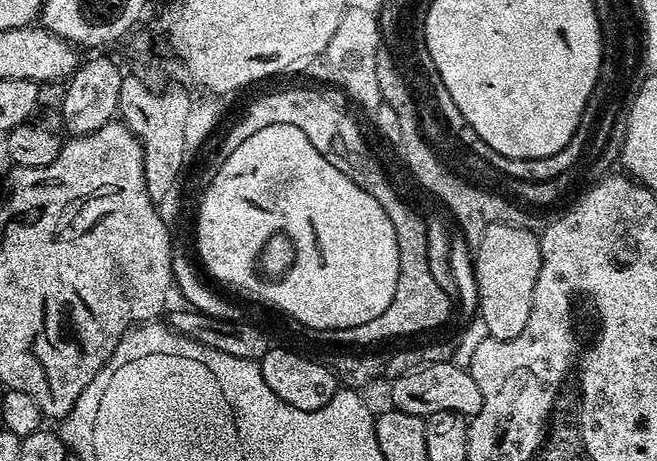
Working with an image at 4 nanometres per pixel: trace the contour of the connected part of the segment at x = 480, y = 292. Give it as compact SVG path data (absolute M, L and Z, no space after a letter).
M495 224L480 235L476 248L476 296L480 299L479 319L486 322L489 337L494 340L513 340L522 334L534 298L534 282L538 282L540 269L540 237L532 228L519 228L516 224Z

